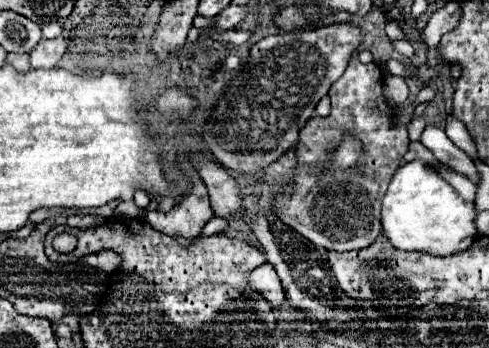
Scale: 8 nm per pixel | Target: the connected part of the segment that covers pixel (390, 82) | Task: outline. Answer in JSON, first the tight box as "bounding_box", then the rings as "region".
{"bounding_box":[385,76,407,106],"region":[[[387,76],[385,78],[385,98],[391,102],[391,106],[401,106],[407,100],[407,82],[401,76]]]}

